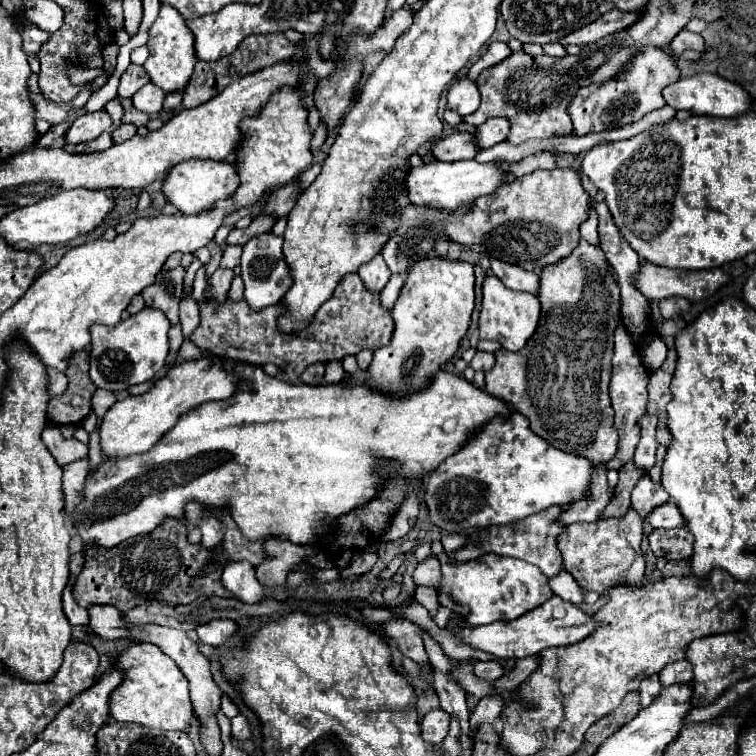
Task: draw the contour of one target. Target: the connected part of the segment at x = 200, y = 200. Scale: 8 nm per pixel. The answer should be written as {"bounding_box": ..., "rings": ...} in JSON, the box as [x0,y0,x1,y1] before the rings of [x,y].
{"bounding_box":[163,159,239,215],"rings":[[[187,159],[171,167],[163,181],[163,195],[167,203],[175,205],[181,213],[193,215],[205,209],[211,209],[215,201],[227,199],[239,187],[239,177],[235,177],[235,167],[225,161],[207,161],[207,159]]]}

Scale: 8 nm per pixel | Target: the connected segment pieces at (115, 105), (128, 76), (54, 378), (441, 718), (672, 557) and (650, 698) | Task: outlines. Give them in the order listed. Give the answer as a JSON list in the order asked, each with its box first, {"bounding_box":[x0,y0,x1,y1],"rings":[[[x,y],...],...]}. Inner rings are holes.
[{"bounding_box":[105,99,123,129],"rings":[[[112,99],[105,105],[105,110],[110,114],[115,129],[122,125],[123,107],[117,99]]]},{"bounding_box":[117,65,147,99],"rings":[[[129,65],[127,71],[121,75],[121,83],[119,83],[117,97],[131,99],[145,85],[147,85],[147,73],[143,73],[143,67]]]},{"bounding_box":[47,369,67,397],"rings":[[[51,369],[47,373],[49,373],[49,391],[51,391],[51,395],[53,397],[55,395],[63,395],[63,391],[67,389],[67,377],[65,377],[65,373],[61,373],[57,369]]]},{"bounding_box":[421,709,451,745],"rings":[[[443,709],[429,711],[421,721],[423,739],[429,743],[435,743],[435,745],[441,745],[449,733],[449,721],[451,721],[451,717]]]},{"bounding_box":[649,529,693,561],"rings":[[[653,529],[649,533],[651,551],[667,561],[683,561],[693,555],[693,535],[683,529]]]},{"bounding_box":[639,673,663,707],"rings":[[[653,673],[653,675],[645,677],[643,683],[641,683],[641,689],[639,689],[639,693],[641,693],[641,707],[649,707],[659,697],[661,689],[663,687],[659,683],[659,673]]]}]

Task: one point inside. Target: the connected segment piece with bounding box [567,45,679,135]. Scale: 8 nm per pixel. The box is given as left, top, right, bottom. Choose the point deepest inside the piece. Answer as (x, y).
(637, 90)

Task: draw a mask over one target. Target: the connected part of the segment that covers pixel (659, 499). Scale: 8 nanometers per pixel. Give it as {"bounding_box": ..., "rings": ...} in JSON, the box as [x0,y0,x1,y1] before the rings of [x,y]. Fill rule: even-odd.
{"bounding_box":[631,475,669,519],"rings":[[[645,475],[645,477],[639,479],[639,483],[635,485],[631,497],[633,497],[633,505],[631,505],[631,507],[633,507],[643,519],[645,519],[655,507],[667,503],[667,499],[669,499],[667,491],[665,491],[661,485],[655,485],[655,483],[649,479],[649,475]]]}

